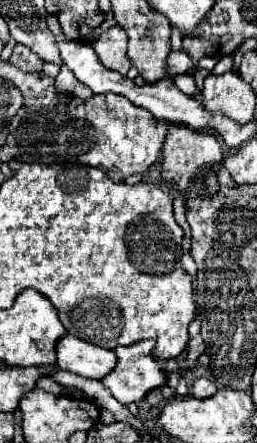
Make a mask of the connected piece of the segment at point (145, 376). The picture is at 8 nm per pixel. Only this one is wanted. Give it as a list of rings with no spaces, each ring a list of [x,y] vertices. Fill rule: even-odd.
[[[139,341],[115,349],[117,365],[113,367],[113,373],[107,373],[99,383],[107,387],[119,403],[135,403],[151,389],[165,385],[165,371],[151,355],[153,347],[155,341]]]

